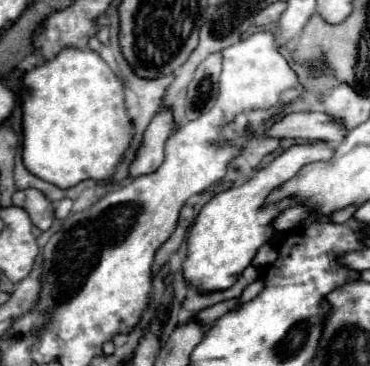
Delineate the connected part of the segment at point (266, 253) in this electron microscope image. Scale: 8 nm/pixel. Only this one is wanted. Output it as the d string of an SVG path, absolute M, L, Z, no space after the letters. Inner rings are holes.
M268 243L266 247L262 247L262 249L258 251L258 255L254 257L254 263L252 263L252 265L262 265L262 267L264 267L264 265L270 265L276 257L278 257L276 249Z

